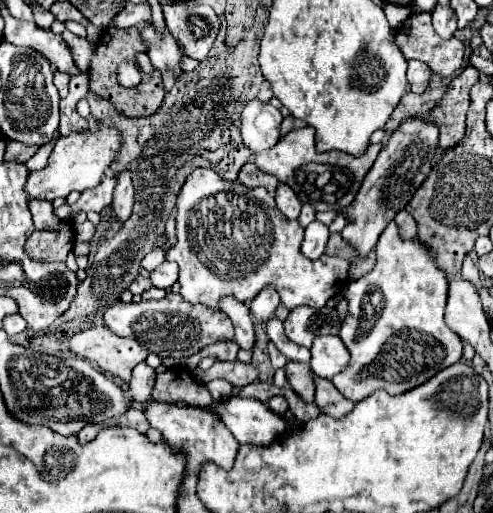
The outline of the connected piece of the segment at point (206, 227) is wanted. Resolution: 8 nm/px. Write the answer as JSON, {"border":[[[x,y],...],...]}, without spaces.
{"border":[[[198,167],[194,169],[176,199],[176,245],[166,251],[166,261],[174,261],[180,267],[180,295],[190,303],[202,303],[210,309],[218,309],[222,297],[236,297],[240,303],[254,299],[264,287],[272,285],[280,301],[294,309],[298,305],[322,307],[330,297],[342,293],[348,283],[348,267],[350,263],[340,257],[320,257],[308,259],[300,251],[304,229],[298,221],[286,219],[274,203],[274,195],[270,195],[262,187],[248,189],[246,185],[226,181],[216,171]]]}

